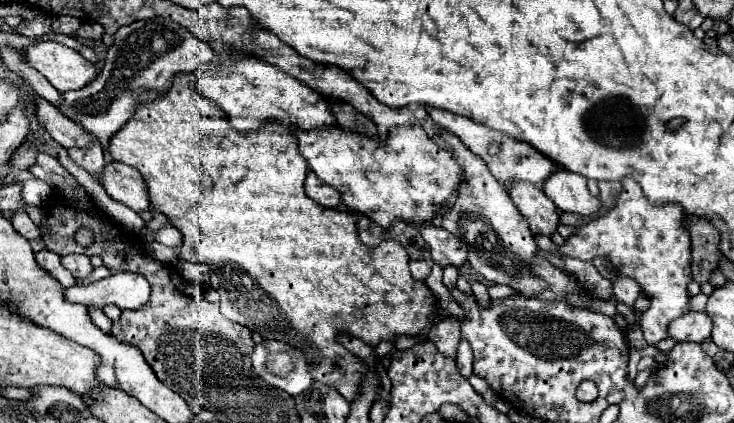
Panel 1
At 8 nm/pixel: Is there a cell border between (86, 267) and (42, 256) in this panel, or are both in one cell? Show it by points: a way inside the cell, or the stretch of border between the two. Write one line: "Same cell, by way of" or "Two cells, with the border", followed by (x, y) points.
Two cells, with the border (61, 257), (61, 263), (64, 265), (64, 268), (67, 268), (78, 279)

